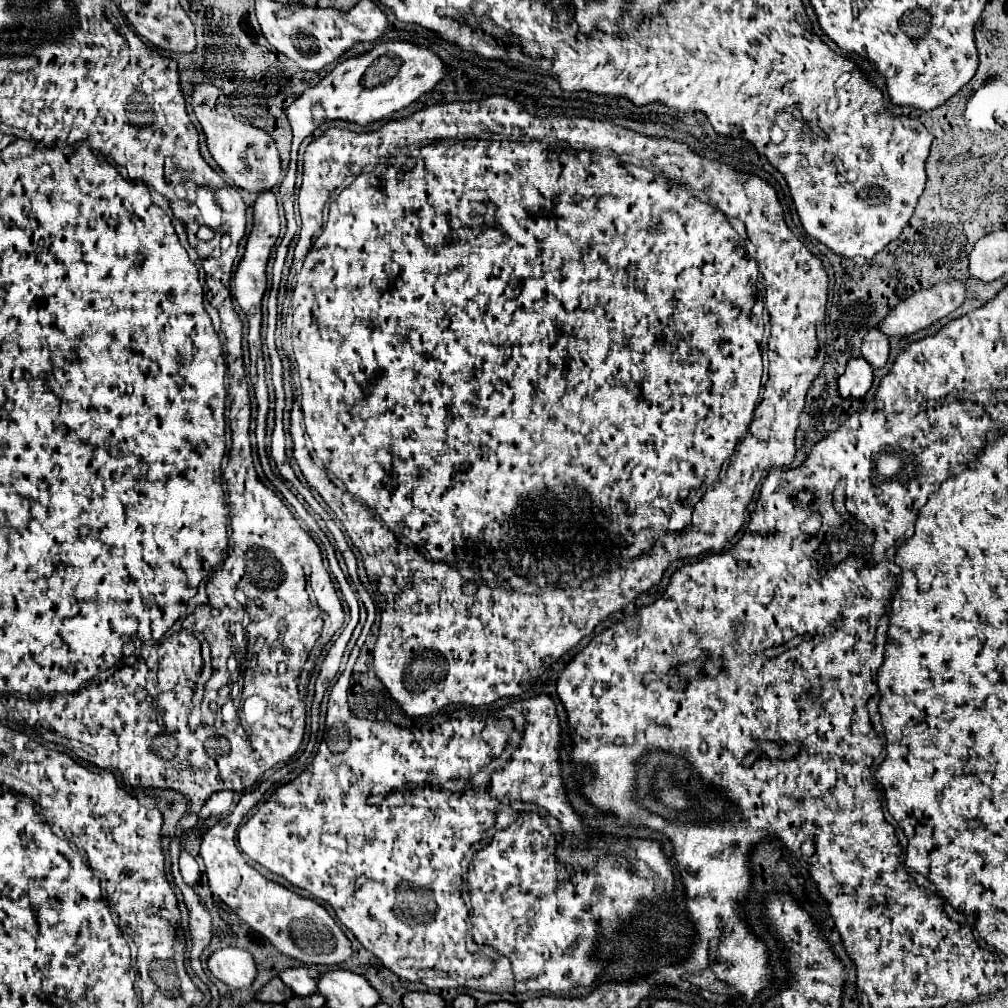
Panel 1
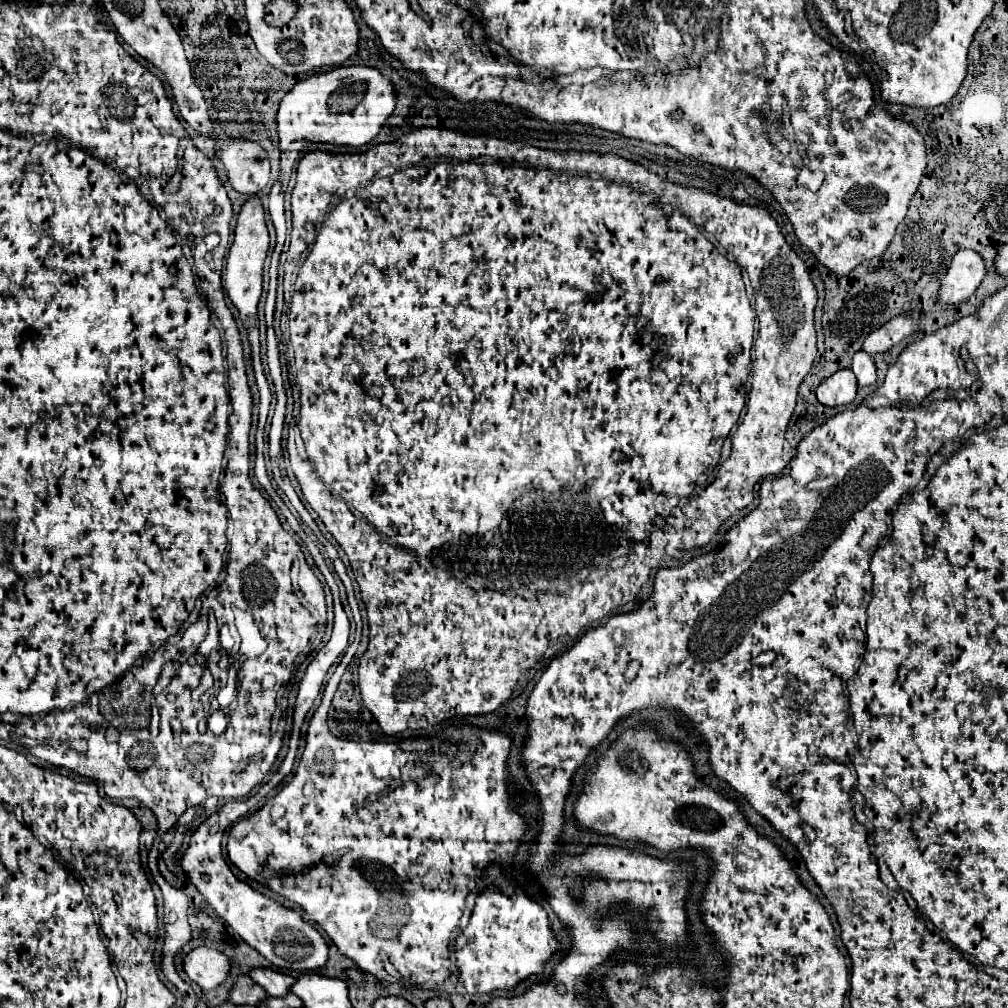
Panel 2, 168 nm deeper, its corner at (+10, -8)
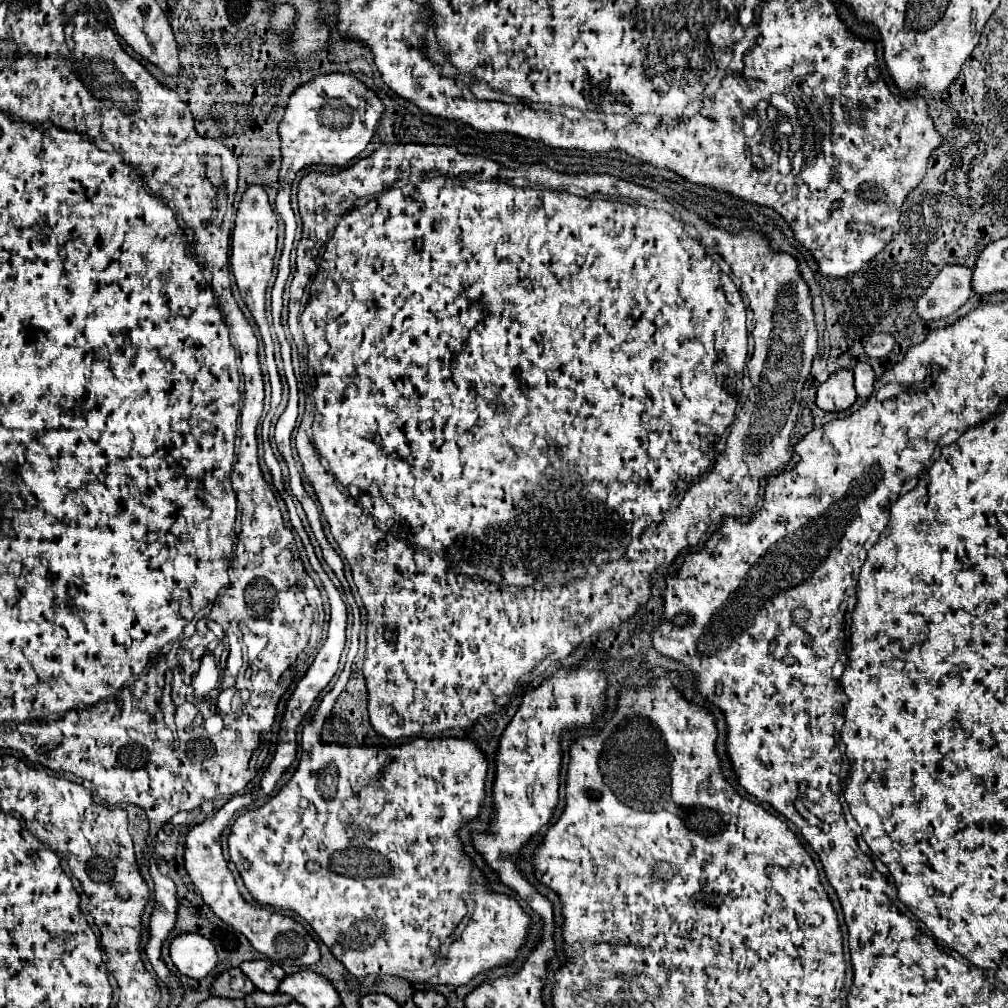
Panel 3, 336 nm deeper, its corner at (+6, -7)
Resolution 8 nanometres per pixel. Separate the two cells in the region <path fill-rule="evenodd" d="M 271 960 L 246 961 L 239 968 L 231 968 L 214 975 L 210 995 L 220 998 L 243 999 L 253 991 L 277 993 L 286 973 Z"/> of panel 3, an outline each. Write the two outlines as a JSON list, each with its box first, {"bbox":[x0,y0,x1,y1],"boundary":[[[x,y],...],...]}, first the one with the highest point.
[{"bbox":[239,959,286,994],"boundary":[[[269,959],[242,962],[239,969],[252,981],[257,990],[268,994],[277,993],[280,981],[286,976],[284,969]]]},{"bbox":[209,968,257,999],"boundary":[[[239,968],[227,969],[223,973],[214,975],[209,989],[211,996],[230,999],[243,999],[253,991],[257,991],[256,986]]]}]

